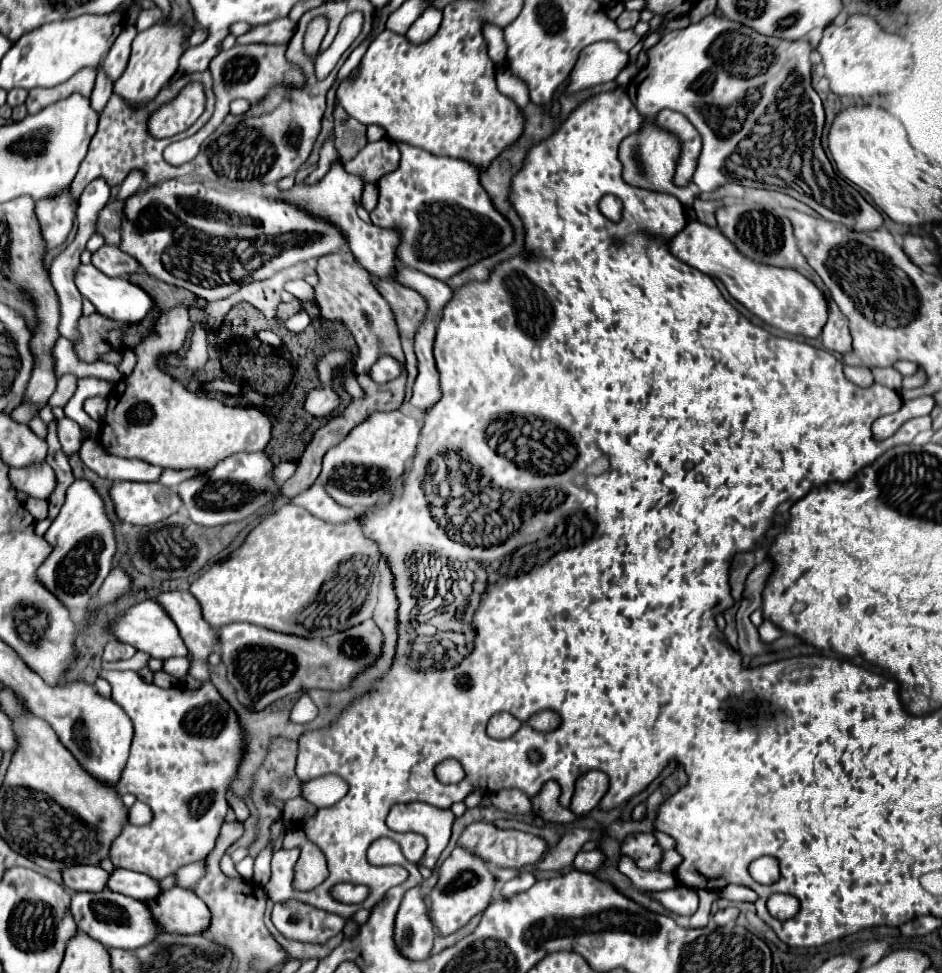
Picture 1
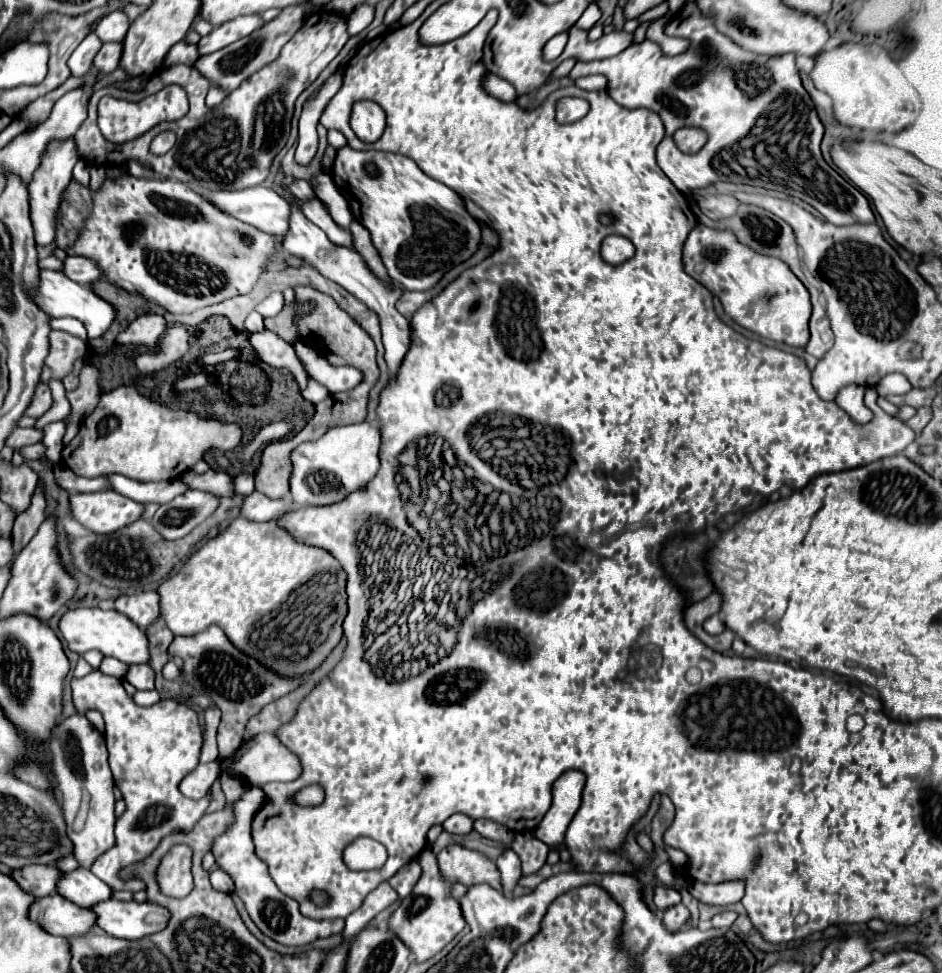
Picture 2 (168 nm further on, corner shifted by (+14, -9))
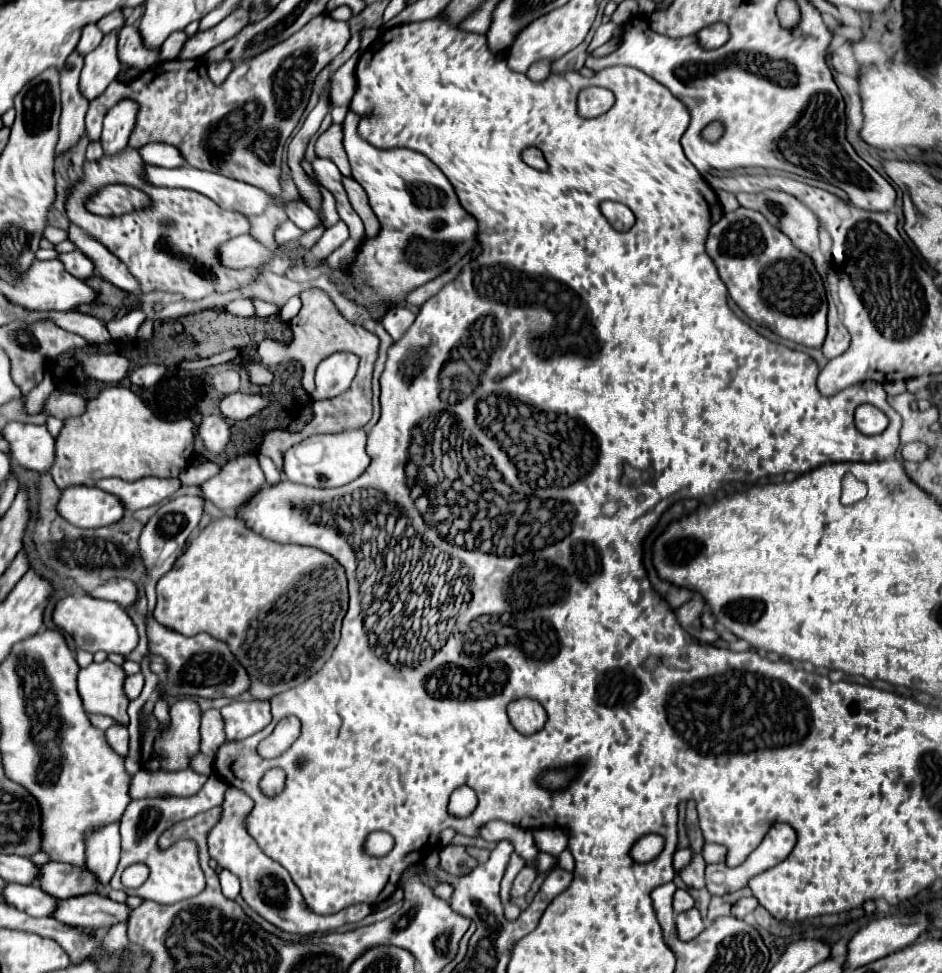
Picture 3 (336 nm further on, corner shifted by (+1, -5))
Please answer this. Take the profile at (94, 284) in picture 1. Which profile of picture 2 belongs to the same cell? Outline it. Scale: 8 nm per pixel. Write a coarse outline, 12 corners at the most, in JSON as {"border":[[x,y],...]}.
{"border":[[40,270],[32,302],[100,338],[116,312],[90,286]]}

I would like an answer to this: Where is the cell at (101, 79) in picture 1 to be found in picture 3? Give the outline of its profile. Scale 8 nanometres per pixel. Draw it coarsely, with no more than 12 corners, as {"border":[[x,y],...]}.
{"border":[[97,24],[83,28],[77,52],[87,56],[101,44],[105,34]]}

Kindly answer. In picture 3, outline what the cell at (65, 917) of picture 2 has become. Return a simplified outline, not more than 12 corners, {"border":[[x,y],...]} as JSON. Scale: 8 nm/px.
{"border":[[7,884],[5,900],[29,916],[51,916],[55,896],[39,886]]}

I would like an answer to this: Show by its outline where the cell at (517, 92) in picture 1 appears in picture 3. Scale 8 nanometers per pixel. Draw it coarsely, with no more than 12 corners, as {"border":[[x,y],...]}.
{"border":[[537,62],[527,78],[539,82],[549,76],[549,62]]}

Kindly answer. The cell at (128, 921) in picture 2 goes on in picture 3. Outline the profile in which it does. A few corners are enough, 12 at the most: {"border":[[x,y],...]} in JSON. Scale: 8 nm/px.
{"border":[[105,894],[59,900],[53,916],[75,928],[127,922],[131,908]]}

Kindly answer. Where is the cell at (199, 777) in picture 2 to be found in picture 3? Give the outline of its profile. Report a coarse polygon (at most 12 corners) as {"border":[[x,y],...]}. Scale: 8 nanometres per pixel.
{"border":[[139,770],[129,796],[191,796],[209,776],[181,772]]}

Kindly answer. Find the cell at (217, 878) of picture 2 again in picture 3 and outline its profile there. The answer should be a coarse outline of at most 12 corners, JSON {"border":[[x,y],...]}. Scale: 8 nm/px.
{"border":[[221,870],[223,894],[237,898],[239,878],[233,872]]}

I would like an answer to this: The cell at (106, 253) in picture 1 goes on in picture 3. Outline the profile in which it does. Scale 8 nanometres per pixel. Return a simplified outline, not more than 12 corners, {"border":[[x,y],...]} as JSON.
{"border":[[81,252],[61,254],[59,260],[75,278],[87,280],[95,266]]}

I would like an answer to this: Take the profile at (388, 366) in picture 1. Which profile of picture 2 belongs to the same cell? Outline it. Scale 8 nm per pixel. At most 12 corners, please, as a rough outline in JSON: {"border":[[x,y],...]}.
{"border":[[312,342],[294,350],[308,376],[330,394],[354,388],[362,372],[332,366]]}

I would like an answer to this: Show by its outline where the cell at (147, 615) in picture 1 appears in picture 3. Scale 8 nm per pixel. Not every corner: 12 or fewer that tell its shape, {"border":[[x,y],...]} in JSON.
{"border":[[73,594],[53,620],[79,650],[127,656],[137,626],[117,602]]}

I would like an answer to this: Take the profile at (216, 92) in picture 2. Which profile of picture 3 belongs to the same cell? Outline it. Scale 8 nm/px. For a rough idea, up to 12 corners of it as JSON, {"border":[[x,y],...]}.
{"border":[[227,60],[209,66],[209,78],[219,86],[227,80],[233,64]]}

